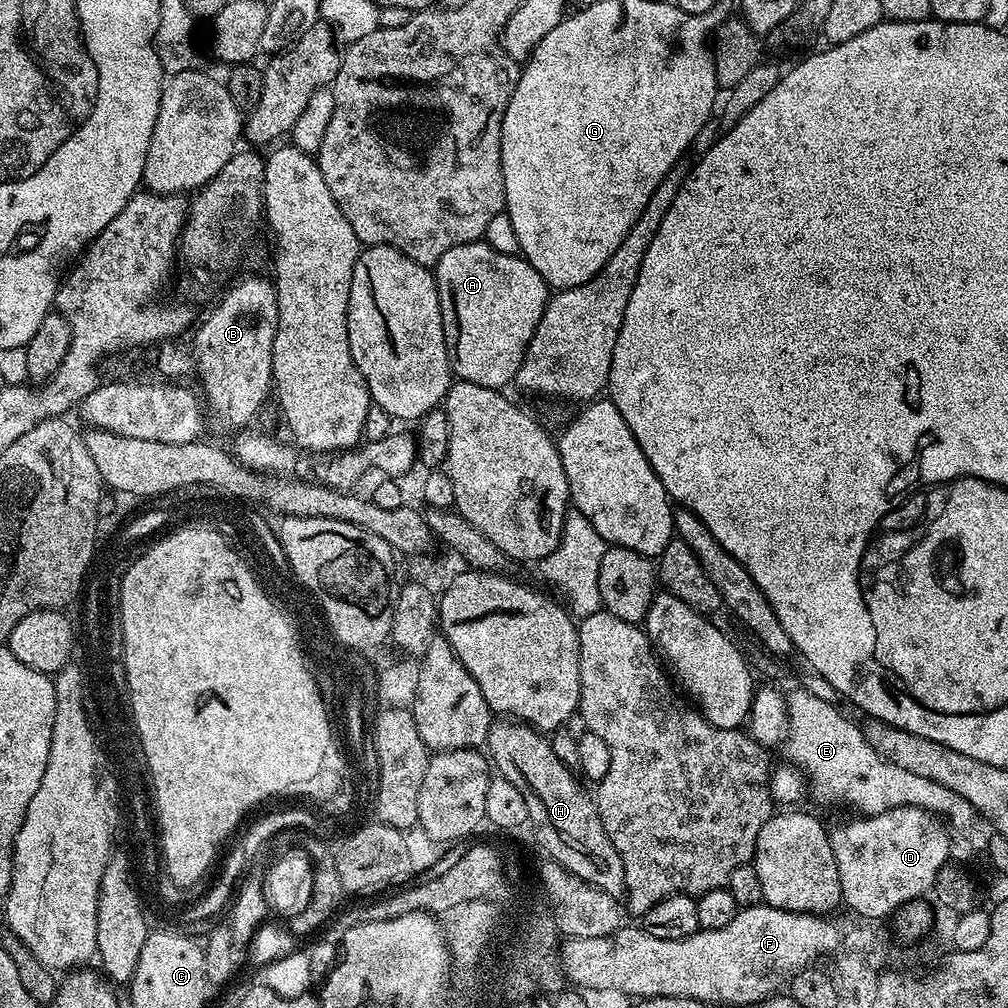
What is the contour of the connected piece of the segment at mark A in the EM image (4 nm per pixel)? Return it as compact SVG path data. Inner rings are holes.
M483 242L446 250L446 254L442 254L442 258L434 265L434 275L453 377L497 390L503 389L503 384L511 385L522 366L526 346L530 338L534 338L534 330L542 318L544 307L548 305L550 285L527 260L520 256L498 254L498 250Z

